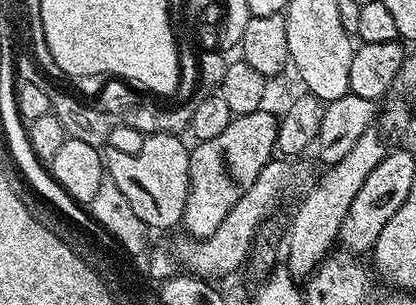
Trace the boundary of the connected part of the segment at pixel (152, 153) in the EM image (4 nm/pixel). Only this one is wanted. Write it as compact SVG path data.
M155 132L152 136L143 136L140 146L136 152L122 152L119 148L108 147L105 152L105 172L113 182L117 184L122 194L125 194L126 201L133 206L137 214L149 229L171 228L180 223L183 219L185 202L189 194L189 158L191 153L188 145L183 145L178 135L170 132Z

